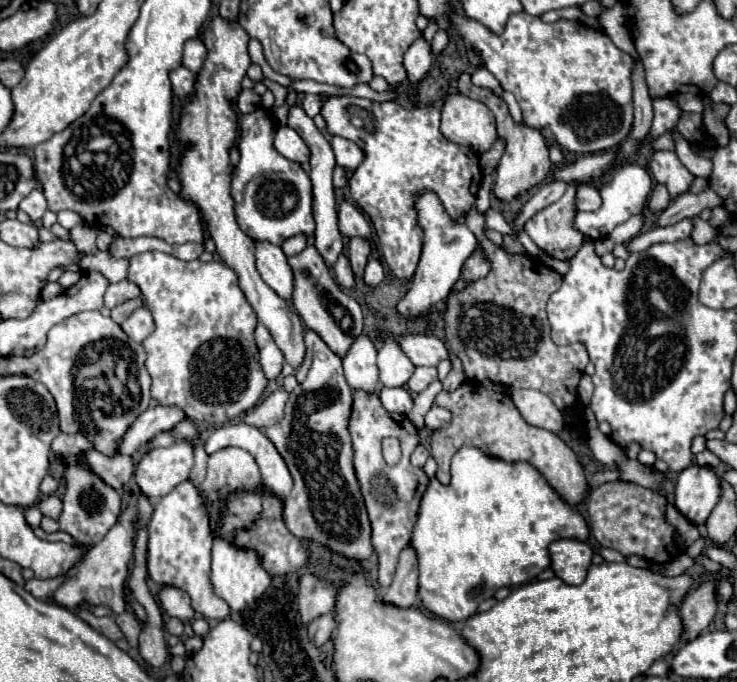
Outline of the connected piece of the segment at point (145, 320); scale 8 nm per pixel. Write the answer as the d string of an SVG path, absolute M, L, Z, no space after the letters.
M137 308L123 324L121 324L123 332L131 338L131 340L137 340L137 342L143 342L155 328L153 324L153 316L147 308Z

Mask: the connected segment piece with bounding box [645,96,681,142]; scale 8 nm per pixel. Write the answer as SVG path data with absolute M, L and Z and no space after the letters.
M665 96L665 98L653 100L653 114L655 114L653 116L653 126L651 126L645 142L651 142L653 138L671 130L681 118L681 108L677 106L677 102L673 98Z

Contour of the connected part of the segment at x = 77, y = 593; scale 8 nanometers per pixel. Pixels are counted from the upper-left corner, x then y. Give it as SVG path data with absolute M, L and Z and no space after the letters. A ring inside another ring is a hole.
M131 494L127 506L123 508L117 524L107 532L107 536L89 550L85 560L81 564L75 564L67 572L67 580L63 586L53 594L53 600L59 606L65 606L69 610L75 610L81 604L87 606L107 606L113 614L121 614L127 604L123 596L125 582L129 580L129 564L133 560L133 548L135 548L135 528L137 528L137 500L139 494ZM117 582L117 592L115 592Z

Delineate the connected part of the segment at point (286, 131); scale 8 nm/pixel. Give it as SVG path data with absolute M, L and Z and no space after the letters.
M283 126L277 130L277 136L275 136L275 148L279 154L283 154L287 160L293 160L293 162L309 162L309 148L307 144L303 142L303 138L291 130L289 126Z

